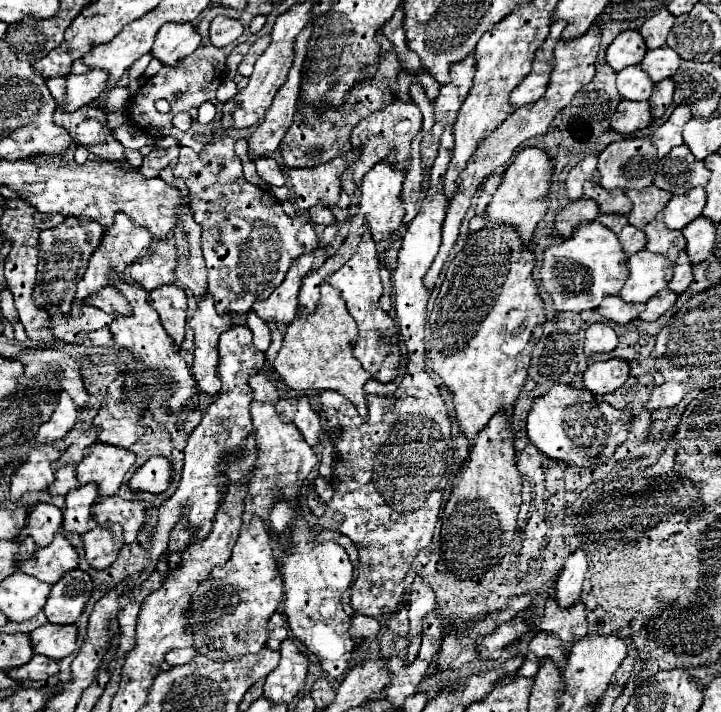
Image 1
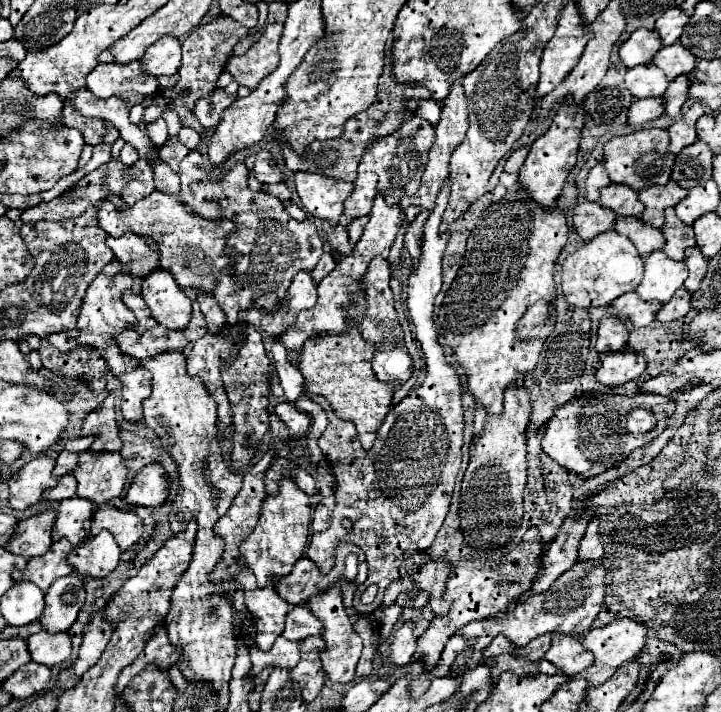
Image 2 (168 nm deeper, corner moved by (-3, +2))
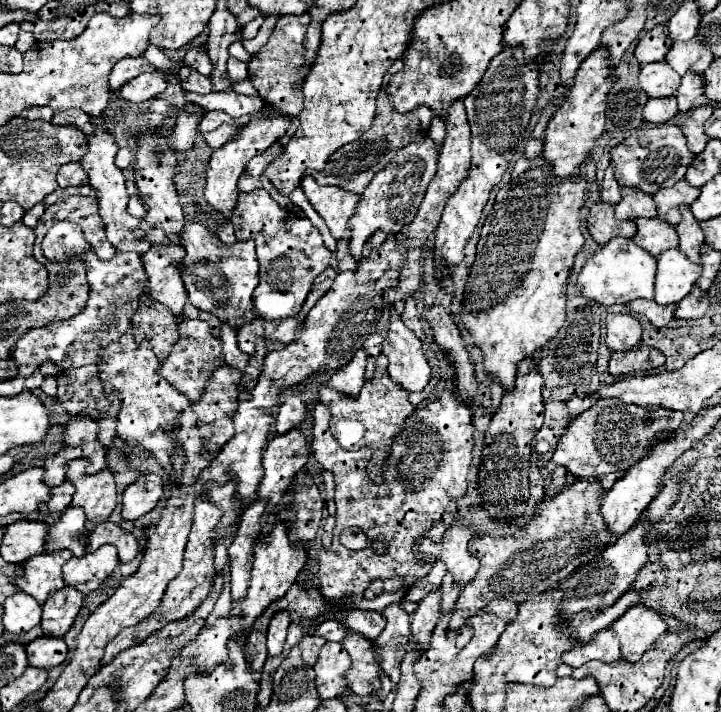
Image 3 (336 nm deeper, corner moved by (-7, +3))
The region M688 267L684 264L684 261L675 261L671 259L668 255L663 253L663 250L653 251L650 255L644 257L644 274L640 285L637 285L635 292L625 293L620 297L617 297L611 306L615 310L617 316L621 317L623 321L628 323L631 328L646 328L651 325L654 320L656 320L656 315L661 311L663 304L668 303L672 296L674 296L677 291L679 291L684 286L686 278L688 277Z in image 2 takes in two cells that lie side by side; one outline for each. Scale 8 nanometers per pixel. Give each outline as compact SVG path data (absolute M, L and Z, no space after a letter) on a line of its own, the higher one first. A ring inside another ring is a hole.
M663 250L653 251L653 253L644 257L644 274L640 285L637 285L637 289L635 289L635 293L643 301L666 304L677 291L683 288L688 274L688 267L684 264L684 261L671 259L663 253Z
M630 292L617 297L611 306L617 316L628 323L631 328L646 328L656 320L656 315L661 311L663 304L660 302L643 301L637 293Z

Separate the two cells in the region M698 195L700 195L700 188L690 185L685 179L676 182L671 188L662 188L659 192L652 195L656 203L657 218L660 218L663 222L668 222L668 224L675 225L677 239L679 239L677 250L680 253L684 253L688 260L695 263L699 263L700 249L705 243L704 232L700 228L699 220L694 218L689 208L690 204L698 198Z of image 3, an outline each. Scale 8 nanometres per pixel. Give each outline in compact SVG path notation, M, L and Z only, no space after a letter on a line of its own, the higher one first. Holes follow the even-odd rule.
M685 179L676 182L671 188L662 188L652 195L657 208L657 218L676 225L680 223L680 206L690 204L700 195L700 188L690 185Z
M680 206L680 215L680 223L675 225L677 239L679 239L677 250L684 253L691 262L699 263L700 249L705 243L704 232L689 206Z

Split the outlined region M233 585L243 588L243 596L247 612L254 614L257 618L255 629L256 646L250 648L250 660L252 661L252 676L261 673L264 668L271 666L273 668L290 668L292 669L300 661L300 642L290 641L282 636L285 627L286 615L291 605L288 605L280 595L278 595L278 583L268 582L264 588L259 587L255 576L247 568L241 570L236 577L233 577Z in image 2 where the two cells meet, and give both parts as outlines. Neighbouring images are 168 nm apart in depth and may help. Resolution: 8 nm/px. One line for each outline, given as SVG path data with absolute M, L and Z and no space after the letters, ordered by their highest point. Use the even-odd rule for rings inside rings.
M245 568L233 577L233 585L243 588L247 612L257 618L255 629L257 648L262 651L272 649L277 637L283 632L286 615L291 608L291 605L278 595L278 583L270 581L261 588L253 573Z
M280 634L268 651L262 651L257 646L250 648L251 674L256 676L268 666L292 669L300 661L300 656L300 642L290 641Z

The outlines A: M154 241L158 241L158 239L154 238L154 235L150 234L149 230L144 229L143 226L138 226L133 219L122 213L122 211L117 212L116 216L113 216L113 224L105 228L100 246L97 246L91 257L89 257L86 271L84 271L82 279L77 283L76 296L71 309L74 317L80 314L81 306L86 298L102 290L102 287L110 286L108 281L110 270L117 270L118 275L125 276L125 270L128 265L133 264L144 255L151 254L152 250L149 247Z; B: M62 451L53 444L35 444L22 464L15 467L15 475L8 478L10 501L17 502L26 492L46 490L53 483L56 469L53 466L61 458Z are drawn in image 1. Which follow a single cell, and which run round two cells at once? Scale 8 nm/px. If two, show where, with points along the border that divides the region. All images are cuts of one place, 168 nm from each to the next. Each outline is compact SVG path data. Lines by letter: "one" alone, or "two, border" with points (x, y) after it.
A: one
B: one

